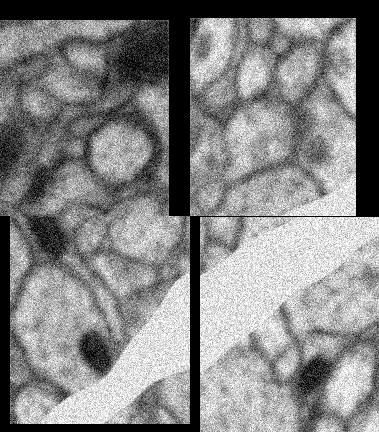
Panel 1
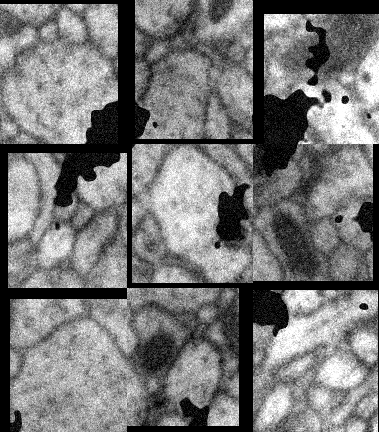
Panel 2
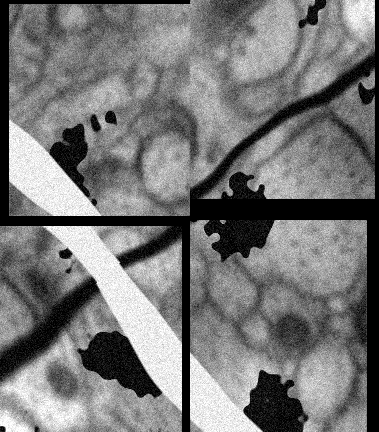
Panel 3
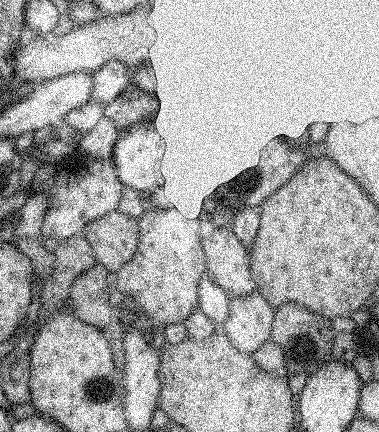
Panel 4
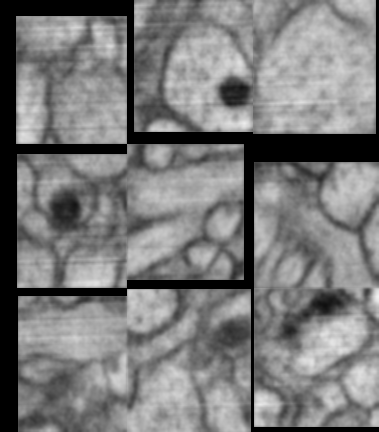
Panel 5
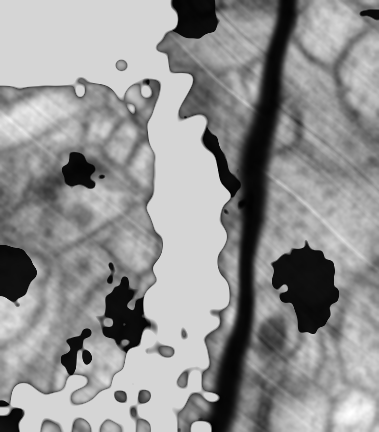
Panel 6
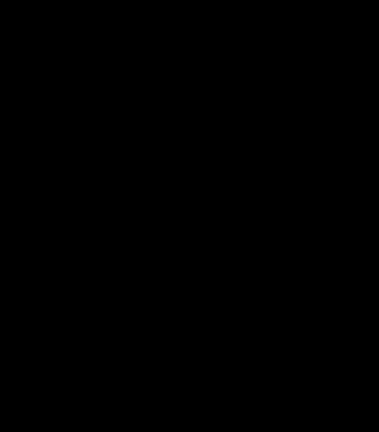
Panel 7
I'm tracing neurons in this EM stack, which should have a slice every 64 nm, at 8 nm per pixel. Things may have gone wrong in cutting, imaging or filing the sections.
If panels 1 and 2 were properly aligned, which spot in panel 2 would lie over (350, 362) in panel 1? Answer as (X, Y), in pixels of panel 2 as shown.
(195, 349)

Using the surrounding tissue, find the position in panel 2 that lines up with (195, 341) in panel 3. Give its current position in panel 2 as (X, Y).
(69, 81)

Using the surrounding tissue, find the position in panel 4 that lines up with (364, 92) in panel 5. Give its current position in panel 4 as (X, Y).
(368, 247)

